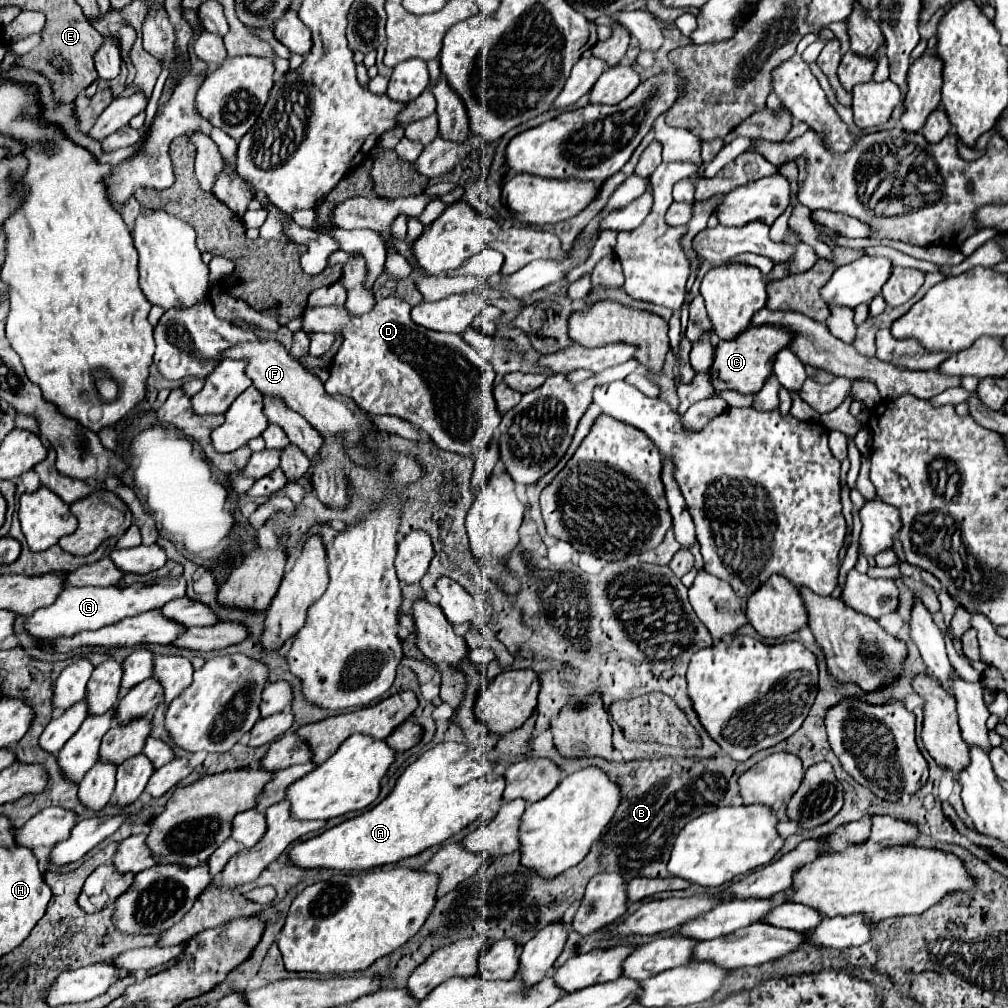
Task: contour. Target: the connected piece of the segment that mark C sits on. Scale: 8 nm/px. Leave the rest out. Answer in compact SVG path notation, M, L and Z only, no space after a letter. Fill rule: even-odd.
M761 325L761 327L749 327L745 333L741 333L733 341L719 341L715 349L715 363L711 371L711 383L715 391L735 389L741 393L759 393L767 381L769 375L773 375L773 357L789 347L793 335L785 327L777 325Z

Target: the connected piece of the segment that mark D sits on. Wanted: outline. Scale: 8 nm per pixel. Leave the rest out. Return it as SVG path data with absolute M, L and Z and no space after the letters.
M397 297L376 301L373 309L362 315L351 315L345 309L345 305L309 309L303 321L305 331L321 331L343 337L329 367L329 379L325 383L325 391L351 397L361 409L365 409L371 415L395 415L417 425L443 451L459 453L463 457L477 455L481 453L481 449L493 443L497 435L497 425L501 421L501 413L497 411L493 401L495 371L491 363L483 359L459 335L437 333L419 327L411 321L409 311L411 307Z

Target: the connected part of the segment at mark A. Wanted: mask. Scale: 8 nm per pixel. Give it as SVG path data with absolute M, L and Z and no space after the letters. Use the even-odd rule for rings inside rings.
M485 737L477 743L439 743L423 753L399 777L395 789L371 811L357 815L325 833L297 843L289 859L299 869L365 871L399 863L407 857L447 841L479 817L491 819L493 803L501 801L505 779L493 773L493 763L485 761Z

